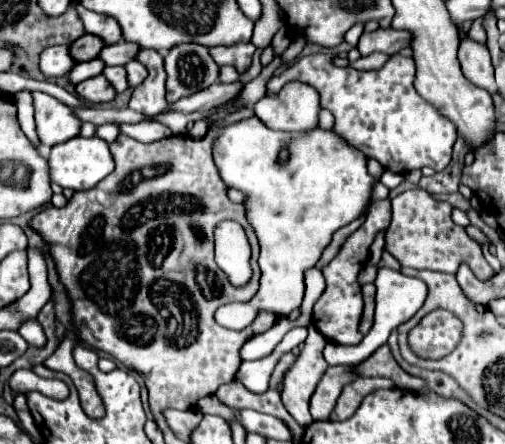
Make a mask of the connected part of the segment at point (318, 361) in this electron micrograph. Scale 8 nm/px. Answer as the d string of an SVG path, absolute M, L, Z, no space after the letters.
M311 324L309 336L305 340L301 354L297 356L297 362L285 372L285 378L283 378L281 400L301 427L307 427L314 421L309 411L309 402L317 382L329 368L329 364L321 354L325 344L327 340Z

